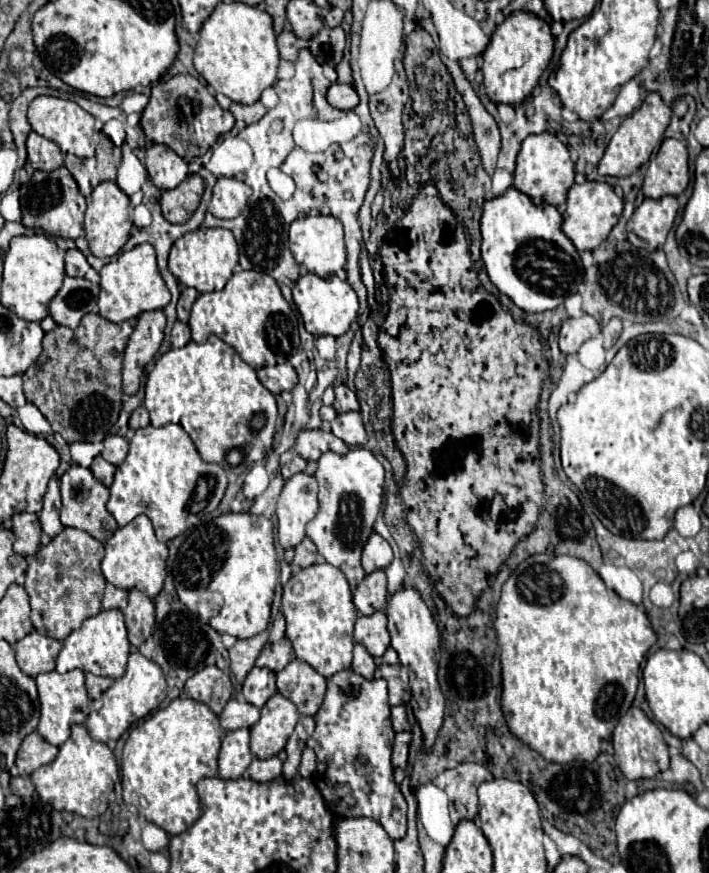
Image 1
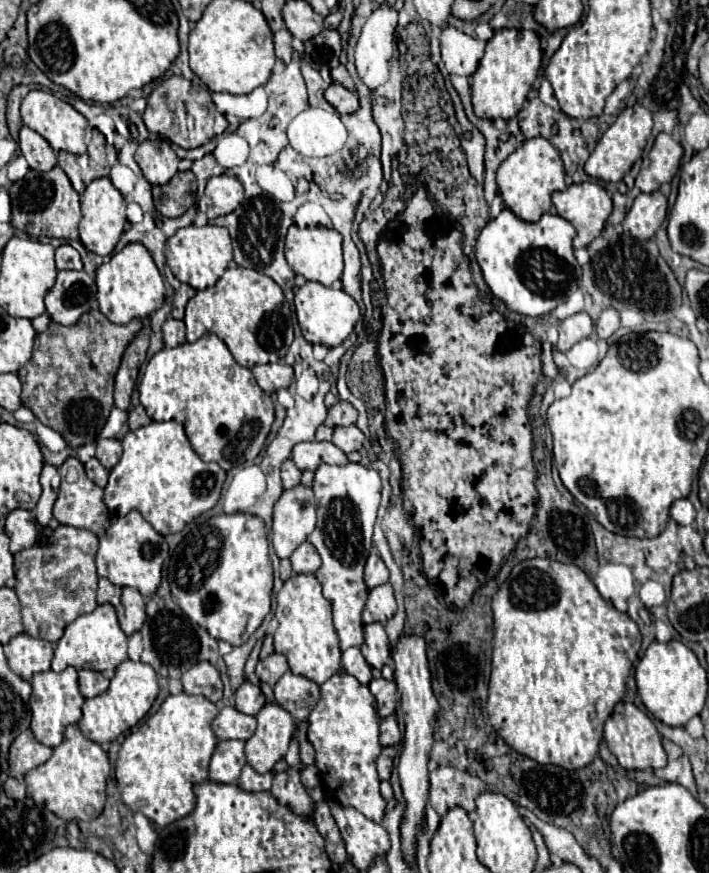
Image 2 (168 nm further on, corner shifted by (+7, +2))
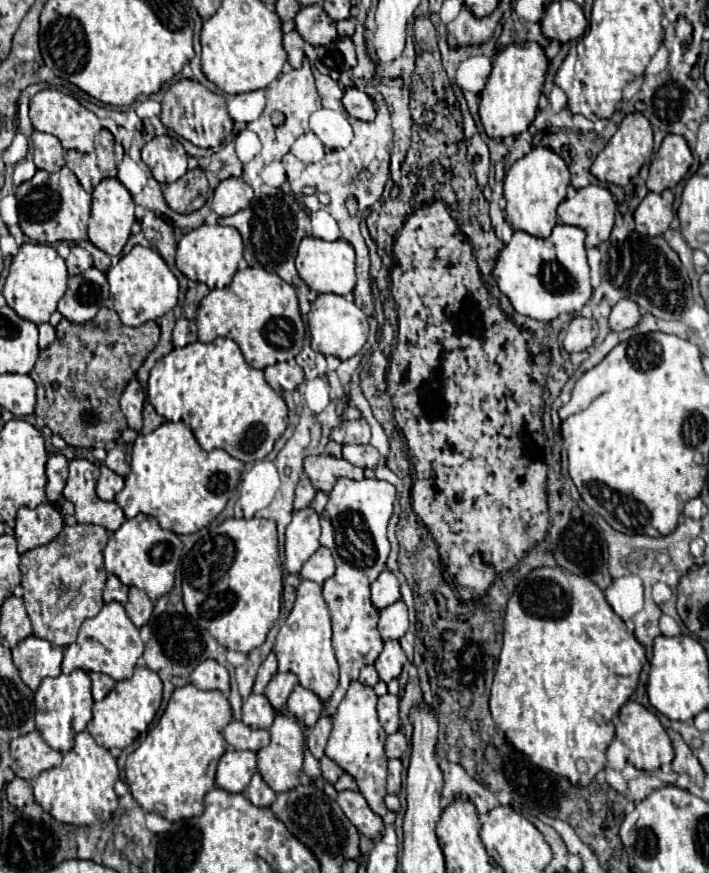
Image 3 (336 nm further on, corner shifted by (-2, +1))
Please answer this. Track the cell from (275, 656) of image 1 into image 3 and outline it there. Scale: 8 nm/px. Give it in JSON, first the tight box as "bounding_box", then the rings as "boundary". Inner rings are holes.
{"bounding_box":[265,674,297,712],"boundary":[[[275,674],[273,680],[267,684],[267,690],[265,690],[265,696],[267,700],[271,702],[273,710],[275,712],[281,712],[281,708],[285,706],[289,694],[293,692],[293,688],[297,686],[297,678],[295,674]]]}

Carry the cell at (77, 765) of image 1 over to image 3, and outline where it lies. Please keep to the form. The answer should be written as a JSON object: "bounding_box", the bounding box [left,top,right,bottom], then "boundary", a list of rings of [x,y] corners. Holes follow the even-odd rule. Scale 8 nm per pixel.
{"bounding_box":[27,732,119,826],"boundary":[[[79,732],[75,736],[75,746],[63,756],[61,766],[41,772],[37,778],[27,780],[35,792],[34,801],[63,824],[91,826],[105,822],[117,808],[117,794],[113,784],[119,779],[115,758],[109,750],[97,746],[89,732]]]}

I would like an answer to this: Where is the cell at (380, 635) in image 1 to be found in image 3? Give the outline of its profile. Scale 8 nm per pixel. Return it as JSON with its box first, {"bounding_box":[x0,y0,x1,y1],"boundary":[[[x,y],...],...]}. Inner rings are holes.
{"bounding_box":[375,640,407,682],"boundary":[[[397,640],[385,642],[383,652],[375,660],[375,670],[383,682],[391,682],[393,678],[399,678],[403,664],[407,662],[403,648],[399,646]]]}

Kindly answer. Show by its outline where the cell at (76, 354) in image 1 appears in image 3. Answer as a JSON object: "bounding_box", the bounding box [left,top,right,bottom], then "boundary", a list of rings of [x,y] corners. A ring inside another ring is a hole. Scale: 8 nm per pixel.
{"bounding_box":[29,306,159,448],"boundary":[[[105,306],[99,310],[99,314],[93,320],[83,324],[73,324],[67,318],[63,318],[57,326],[55,342],[39,354],[35,368],[29,372],[29,376],[37,384],[35,414],[43,418],[47,428],[53,434],[59,434],[69,446],[105,448],[107,442],[115,442],[121,436],[121,432],[127,428],[125,416],[119,408],[119,398],[125,386],[129,384],[129,380],[137,374],[141,364],[145,362],[147,354],[157,346],[157,342],[159,342],[159,326],[155,322],[145,322],[137,328],[129,328],[119,320],[115,310]]]}

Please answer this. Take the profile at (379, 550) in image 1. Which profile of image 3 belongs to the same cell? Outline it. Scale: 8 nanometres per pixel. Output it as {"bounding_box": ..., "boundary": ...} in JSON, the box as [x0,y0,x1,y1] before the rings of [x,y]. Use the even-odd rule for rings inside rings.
{"bounding_box":[371,570,401,610],"boundary":[[[383,570],[383,574],[379,574],[379,578],[371,584],[373,606],[377,610],[383,610],[383,608],[391,606],[393,602],[397,602],[399,598],[401,598],[401,594],[399,594],[397,578],[389,570]]]}

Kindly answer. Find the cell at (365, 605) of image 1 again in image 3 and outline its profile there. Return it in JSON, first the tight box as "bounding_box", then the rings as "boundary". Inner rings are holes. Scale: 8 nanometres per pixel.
{"bounding_box":[379,600,409,640],"boundary":[[[403,600],[387,606],[387,610],[379,612],[379,634],[383,640],[401,640],[409,628],[407,606]]]}

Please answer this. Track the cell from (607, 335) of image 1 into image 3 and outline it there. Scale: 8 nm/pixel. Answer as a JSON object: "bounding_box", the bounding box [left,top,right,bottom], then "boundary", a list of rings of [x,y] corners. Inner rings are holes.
{"bounding_box":[609,298,641,332],"boundary":[[[627,298],[619,300],[619,302],[613,306],[611,316],[609,316],[611,330],[615,330],[615,332],[621,332],[621,330],[633,328],[639,320],[641,320],[639,306],[637,306],[633,300],[627,300]]]}

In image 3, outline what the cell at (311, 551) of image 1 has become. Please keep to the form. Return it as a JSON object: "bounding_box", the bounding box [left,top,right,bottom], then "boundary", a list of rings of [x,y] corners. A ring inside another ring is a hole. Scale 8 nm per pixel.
{"bounding_box":[301,548,335,584],"boundary":[[[319,548],[305,564],[301,570],[301,578],[313,580],[317,584],[323,584],[327,578],[335,574],[335,562],[333,556],[327,548]]]}

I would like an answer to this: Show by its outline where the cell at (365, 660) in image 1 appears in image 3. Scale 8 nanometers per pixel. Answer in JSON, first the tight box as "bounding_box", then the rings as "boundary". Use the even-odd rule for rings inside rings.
{"bounding_box":[359,666,379,686],"boundary":[[[365,666],[363,670],[361,670],[361,676],[359,676],[359,682],[361,684],[365,684],[365,686],[375,686],[377,682],[379,682],[379,676],[377,676],[377,670],[373,668],[373,666]]]}

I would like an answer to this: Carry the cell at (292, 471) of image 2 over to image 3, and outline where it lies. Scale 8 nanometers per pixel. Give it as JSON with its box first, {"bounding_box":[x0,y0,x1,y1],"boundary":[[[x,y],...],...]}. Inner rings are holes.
{"bounding_box":[293,474,315,510],"boundary":[[[303,474],[303,478],[299,480],[297,488],[295,488],[295,506],[293,510],[303,510],[303,508],[309,508],[311,502],[315,498],[315,488],[311,486],[309,478]]]}

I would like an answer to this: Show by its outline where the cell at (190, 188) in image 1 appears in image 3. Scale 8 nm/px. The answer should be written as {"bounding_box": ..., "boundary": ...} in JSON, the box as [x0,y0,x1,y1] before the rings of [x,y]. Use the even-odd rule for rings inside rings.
{"bounding_box":[161,168,209,214],"boundary":[[[195,168],[195,170],[187,170],[177,182],[163,184],[161,188],[171,210],[179,214],[189,214],[205,204],[209,184],[203,170]]]}

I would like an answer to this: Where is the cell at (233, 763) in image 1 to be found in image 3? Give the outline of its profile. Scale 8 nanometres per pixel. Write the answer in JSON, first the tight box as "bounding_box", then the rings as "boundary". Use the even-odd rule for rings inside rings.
{"bounding_box":[215,748,257,794],"boundary":[[[227,748],[227,752],[219,760],[215,782],[219,788],[223,788],[227,792],[241,794],[249,786],[255,770],[257,770],[255,752]]]}

